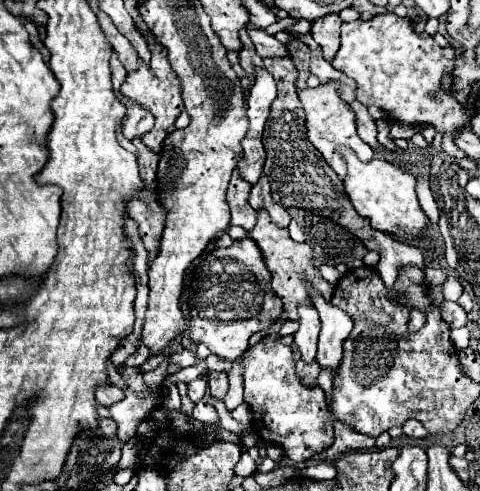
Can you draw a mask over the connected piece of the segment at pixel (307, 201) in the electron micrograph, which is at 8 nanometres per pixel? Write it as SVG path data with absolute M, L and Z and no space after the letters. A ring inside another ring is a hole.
M290 56L284 58L264 58L264 68L274 76L276 86L278 86L278 96L272 102L270 108L270 118L264 128L264 148L266 148L266 164L264 164L264 174L268 176L270 188L280 194L284 206L294 206L294 208L304 208L310 210L322 218L330 218L338 226L346 228L352 232L366 248L372 246L380 254L378 262L378 272L382 274L386 286L388 282L394 282L398 278L398 272L402 266L418 266L426 268L424 264L424 254L416 246L402 244L398 240L392 240L388 234L372 230L368 226L368 220L364 220L354 208L352 202L348 200L348 194L344 192L342 180L336 176L336 172L322 160L320 152L312 146L312 142L306 136L306 116L304 108L300 104L298 92L296 92L296 66Z

